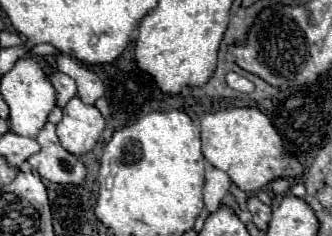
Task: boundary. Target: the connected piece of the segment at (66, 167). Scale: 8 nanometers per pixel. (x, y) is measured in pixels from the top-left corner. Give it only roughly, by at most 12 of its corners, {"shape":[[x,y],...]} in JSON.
{"shape":[[55,124],[37,134],[29,164],[49,182],[79,186],[85,164],[61,146]]}

